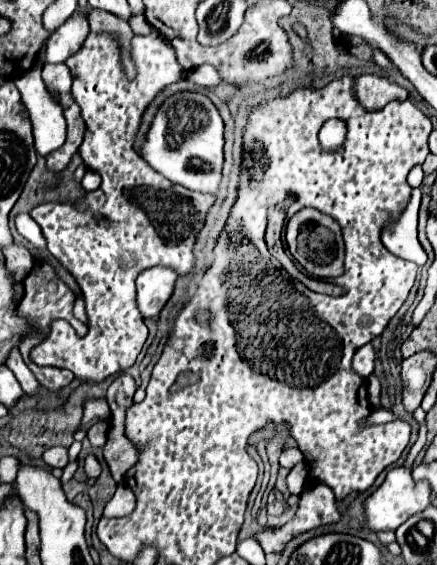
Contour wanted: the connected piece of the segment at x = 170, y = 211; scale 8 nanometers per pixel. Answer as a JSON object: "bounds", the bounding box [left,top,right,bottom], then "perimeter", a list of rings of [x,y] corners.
{"bounds":[31,32,205,384],"perimeter":[[[91,32],[81,52],[67,60],[67,66],[71,68],[73,76],[71,96],[81,108],[81,116],[87,124],[87,134],[79,148],[79,154],[87,168],[95,168],[95,172],[101,174],[103,182],[97,190],[85,194],[85,198],[77,204],[47,202],[31,210],[31,216],[37,220],[47,238],[49,252],[77,280],[85,296],[89,326],[93,322],[93,328],[89,328],[87,336],[79,338],[73,336],[73,328],[69,322],[53,320],[49,336],[31,350],[31,360],[39,366],[67,368],[75,374],[77,380],[89,384],[103,382],[103,378],[125,372],[129,366],[135,364],[135,358],[141,352],[149,334],[144,318],[137,308],[135,278],[139,276],[139,272],[153,266],[165,266],[175,270],[179,276],[187,276],[193,270],[193,228],[203,228],[205,220],[205,216],[201,216],[203,208],[193,208],[193,192],[185,190],[179,184],[167,182],[161,174],[153,172],[149,164],[145,164],[145,160],[139,158],[139,154],[135,152],[135,136],[139,132],[141,118],[149,102],[153,102],[153,98],[169,84],[175,84],[183,78],[183,70],[173,56],[173,48],[159,32],[151,32],[149,36],[135,34],[131,38],[131,58],[135,62],[137,76],[129,82],[125,78],[119,60],[119,46],[113,40],[113,36]]]}

